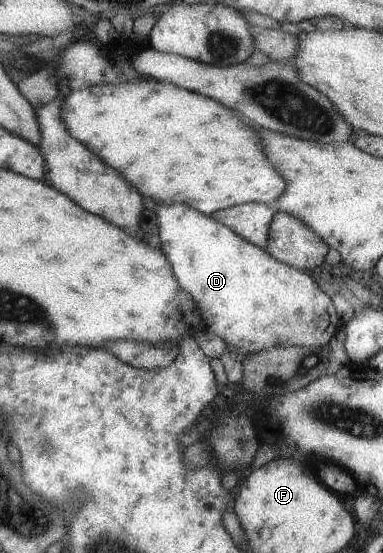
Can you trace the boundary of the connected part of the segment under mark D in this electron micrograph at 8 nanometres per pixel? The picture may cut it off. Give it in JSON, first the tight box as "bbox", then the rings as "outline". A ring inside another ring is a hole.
{"bbox":[154,204,344,356],"outline":[[[156,204],[158,207],[154,213],[161,252],[164,252],[176,282],[190,294],[199,309],[204,324],[202,328],[216,334],[240,356],[286,345],[326,345],[329,338],[344,326],[344,322],[336,315],[330,297],[304,271],[278,262],[265,250],[248,243],[211,216],[200,214],[185,204]]]}

